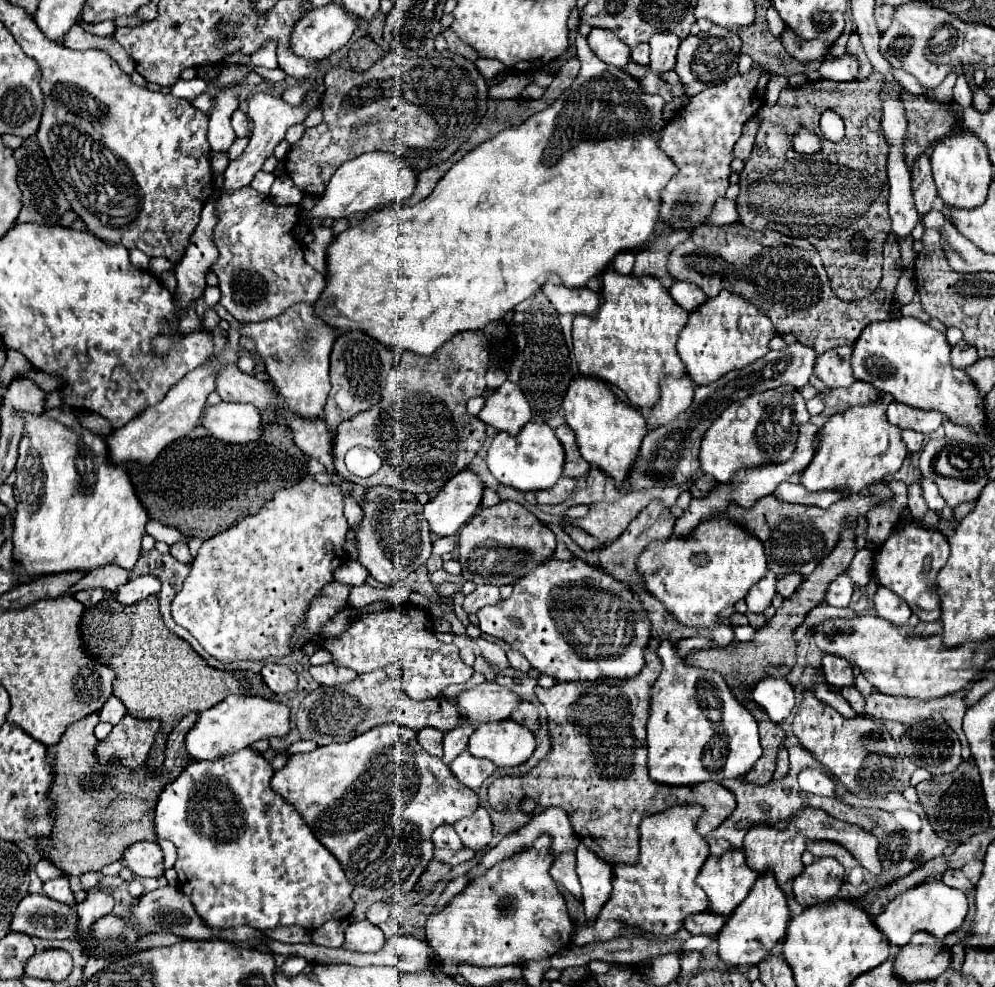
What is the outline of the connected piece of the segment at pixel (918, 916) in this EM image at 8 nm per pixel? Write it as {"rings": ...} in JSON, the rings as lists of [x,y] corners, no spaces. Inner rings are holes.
{"rings":[[[938,879],[926,881],[922,885],[916,885],[908,891],[904,891],[902,895],[894,897],[880,915],[874,917],[876,927],[880,929],[880,933],[892,943],[892,945],[906,945],[906,941],[910,941],[910,937],[918,931],[928,931],[938,939],[944,939],[948,933],[956,931],[962,923],[964,917],[968,913],[968,901],[966,895],[958,889],[952,889],[948,885],[944,885]]]}

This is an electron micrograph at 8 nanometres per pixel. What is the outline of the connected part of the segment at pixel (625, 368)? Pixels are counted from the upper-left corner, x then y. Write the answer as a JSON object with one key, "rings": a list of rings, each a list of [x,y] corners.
{"rings":[[[608,269],[602,275],[602,307],[598,317],[576,315],[572,327],[572,339],[576,345],[576,363],[582,375],[602,377],[604,381],[616,385],[626,393],[630,403],[640,411],[650,411],[660,397],[660,381],[664,377],[682,379],[686,377],[686,367],[676,353],[676,339],[682,327],[688,321],[688,311],[682,309],[670,293],[654,279],[654,277],[632,277],[632,275],[618,275],[616,271]]]}

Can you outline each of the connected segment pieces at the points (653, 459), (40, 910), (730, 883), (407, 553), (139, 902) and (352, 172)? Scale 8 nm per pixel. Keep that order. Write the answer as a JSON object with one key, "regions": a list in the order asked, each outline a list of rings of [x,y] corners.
{"regions":[[[[800,341],[786,345],[780,351],[770,351],[766,357],[746,365],[744,369],[730,371],[718,381],[710,385],[700,385],[696,387],[694,403],[690,409],[680,415],[674,423],[658,427],[650,431],[640,449],[640,457],[632,465],[630,477],[626,479],[624,487],[628,489],[644,489],[644,487],[680,487],[686,485],[690,479],[694,479],[700,473],[700,463],[698,463],[698,451],[700,451],[700,441],[706,429],[718,419],[718,415],[724,411],[724,407],[732,401],[742,401],[744,397],[762,391],[762,389],[774,389],[780,385],[792,385],[792,387],[804,387],[812,375],[812,367],[816,361],[818,353],[810,349],[808,345],[802,345]]],[[[26,895],[14,911],[10,929],[44,939],[78,939],[76,913],[64,903],[44,895]]],[[[732,849],[732,851],[726,851],[724,855],[720,855],[720,857],[710,855],[706,859],[706,863],[702,865],[702,869],[700,869],[698,877],[696,877],[696,883],[708,895],[708,911],[728,917],[748,897],[748,893],[750,893],[756,879],[758,879],[758,873],[746,865],[744,851]]],[[[386,485],[366,489],[366,501],[362,501],[364,517],[352,533],[356,539],[358,561],[374,579],[382,583],[396,583],[428,561],[432,553],[432,539],[422,509],[424,505],[412,493],[398,493]]],[[[166,885],[162,889],[156,891],[148,891],[144,893],[140,899],[136,899],[130,905],[130,921],[134,927],[138,927],[142,933],[160,933],[160,931],[168,931],[174,933],[176,937],[186,937],[186,939],[226,939],[226,941],[246,941],[246,939],[262,938],[262,932],[250,927],[236,927],[236,929],[228,929],[228,931],[218,931],[218,929],[210,929],[202,923],[202,919],[198,917],[198,913],[194,911],[190,899],[172,885]]],[[[364,153],[336,169],[330,177],[324,195],[306,213],[306,219],[344,219],[352,213],[368,213],[390,203],[404,203],[416,187],[416,173],[392,153]]]]}

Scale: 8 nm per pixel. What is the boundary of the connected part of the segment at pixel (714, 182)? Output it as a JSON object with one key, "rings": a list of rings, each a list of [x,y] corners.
{"rings":[[[752,65],[748,75],[734,75],[722,85],[704,89],[694,95],[686,107],[664,127],[660,149],[666,151],[678,165],[678,175],[662,191],[660,219],[674,229],[694,229],[710,215],[716,199],[724,197],[730,177],[732,147],[742,135],[744,123],[764,103],[764,89],[770,73],[760,65]]]}

